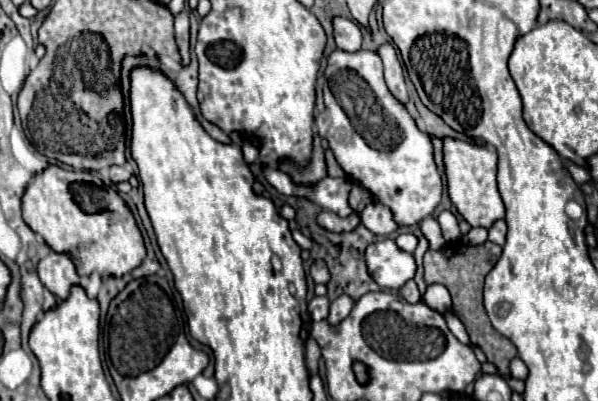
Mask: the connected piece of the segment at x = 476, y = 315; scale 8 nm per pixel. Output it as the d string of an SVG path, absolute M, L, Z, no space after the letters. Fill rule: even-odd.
M453 242L453 244L447 244L439 252L427 250L423 256L423 266L425 266L427 284L443 284L451 292L451 298L453 298L451 312L465 324L471 342L477 344L485 352L489 362L499 366L501 376L509 376L509 360L513 356L517 356L517 348L513 346L513 342L509 338L505 338L491 326L491 322L485 314L485 308L483 308L483 280L489 274L489 270L495 266L501 252L503 252L501 246L493 244L493 242L485 242L481 246Z

